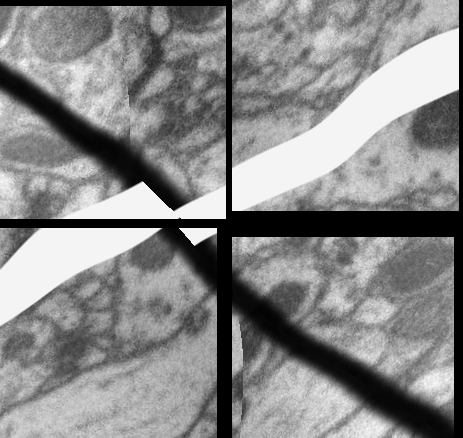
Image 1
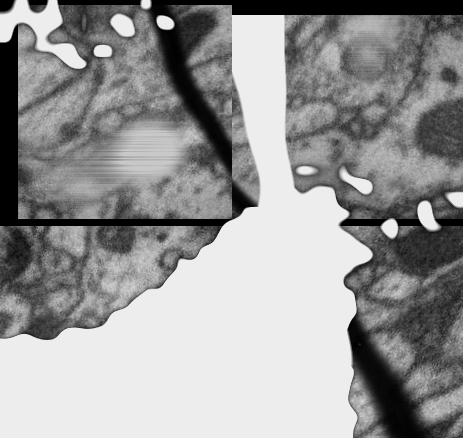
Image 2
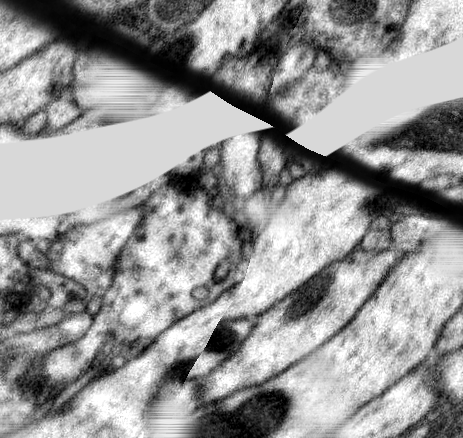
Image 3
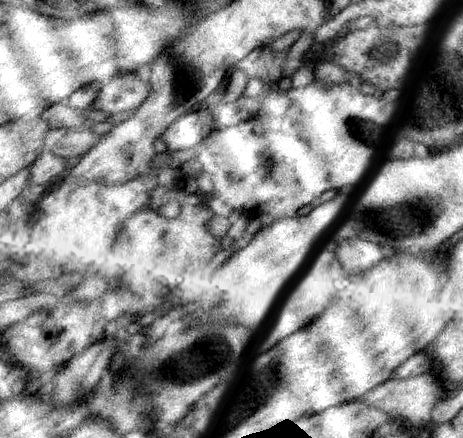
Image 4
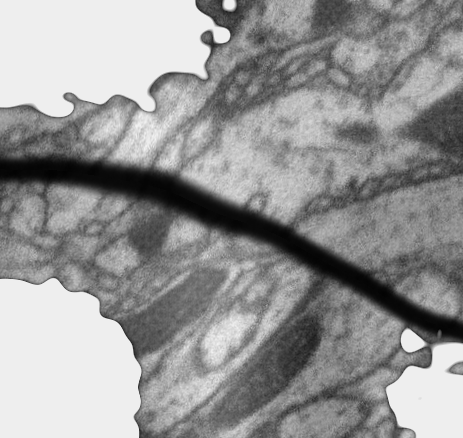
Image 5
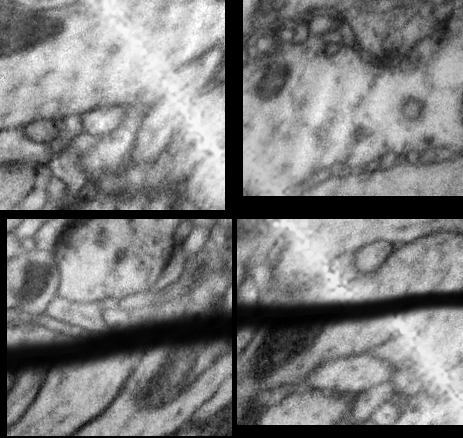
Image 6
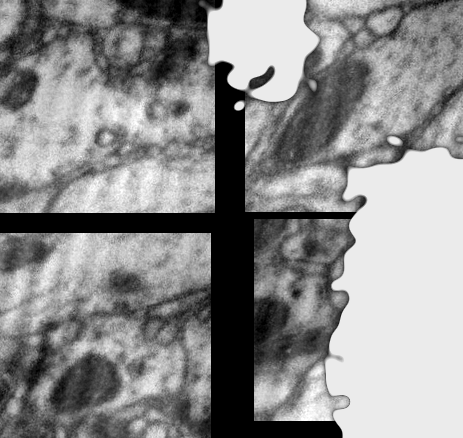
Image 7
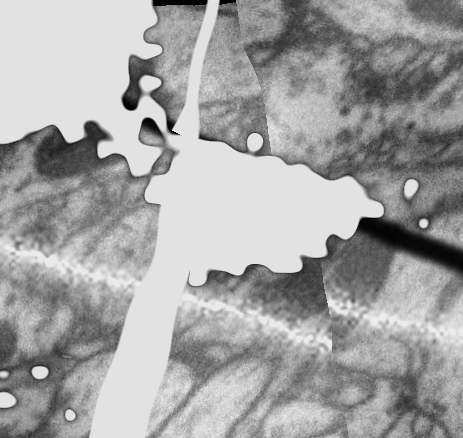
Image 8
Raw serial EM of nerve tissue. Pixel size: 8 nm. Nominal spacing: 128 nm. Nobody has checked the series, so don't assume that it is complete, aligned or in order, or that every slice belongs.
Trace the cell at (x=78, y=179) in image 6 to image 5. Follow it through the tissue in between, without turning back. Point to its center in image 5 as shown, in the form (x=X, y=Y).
(x=307, y=1)

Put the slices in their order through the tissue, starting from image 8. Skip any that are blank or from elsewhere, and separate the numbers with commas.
8, 7, 6, 5, 4, 3, 2, 1

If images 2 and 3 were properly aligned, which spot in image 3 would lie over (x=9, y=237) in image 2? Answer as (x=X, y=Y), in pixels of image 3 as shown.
(x=25, y=269)

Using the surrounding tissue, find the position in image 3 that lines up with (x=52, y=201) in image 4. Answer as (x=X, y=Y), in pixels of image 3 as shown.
(x=68, y=231)

